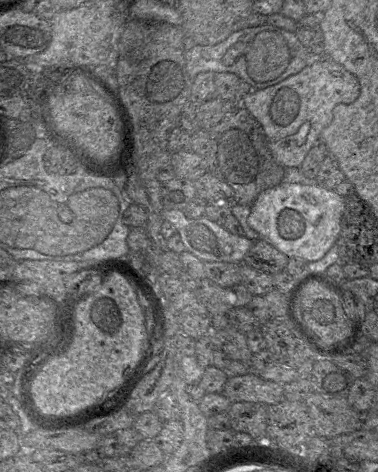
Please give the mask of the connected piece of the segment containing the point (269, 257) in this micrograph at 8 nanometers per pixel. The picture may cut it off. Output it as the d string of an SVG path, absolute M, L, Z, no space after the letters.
M266 240L252 242L252 247L246 254L243 264L247 264L257 270L277 274L285 271L289 258L278 251Z

